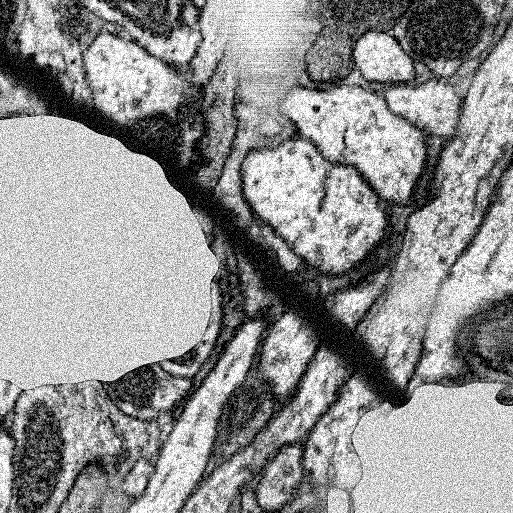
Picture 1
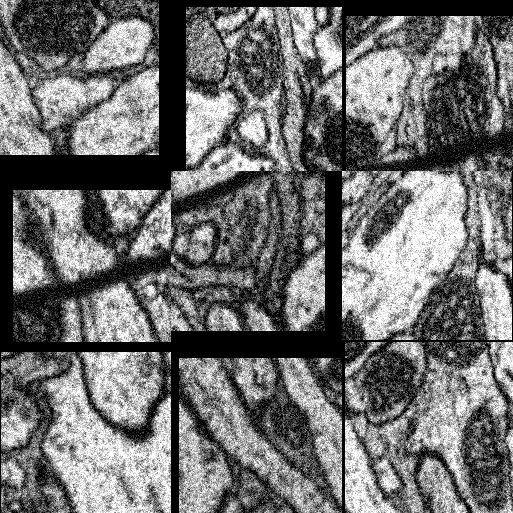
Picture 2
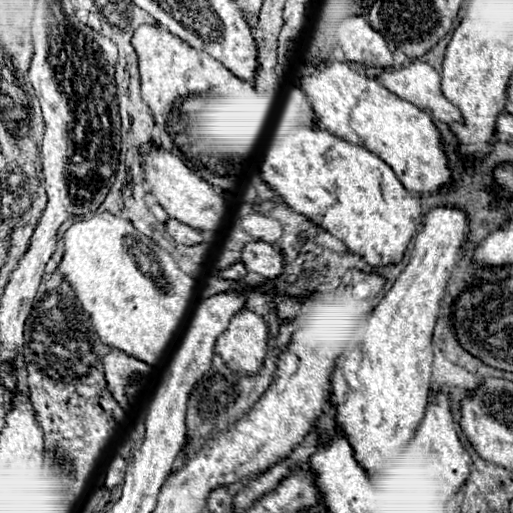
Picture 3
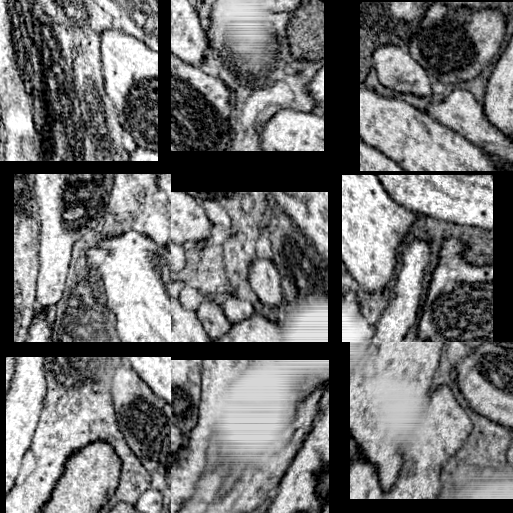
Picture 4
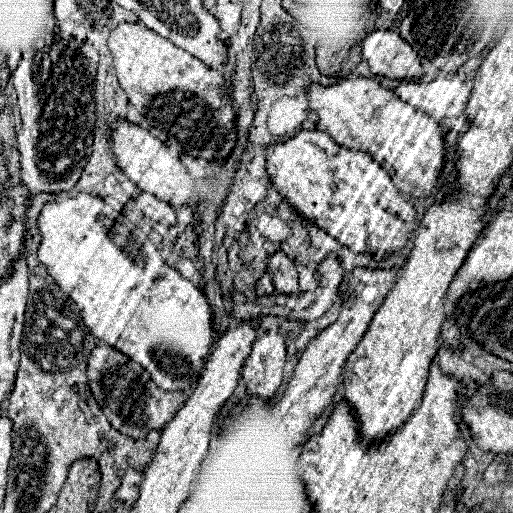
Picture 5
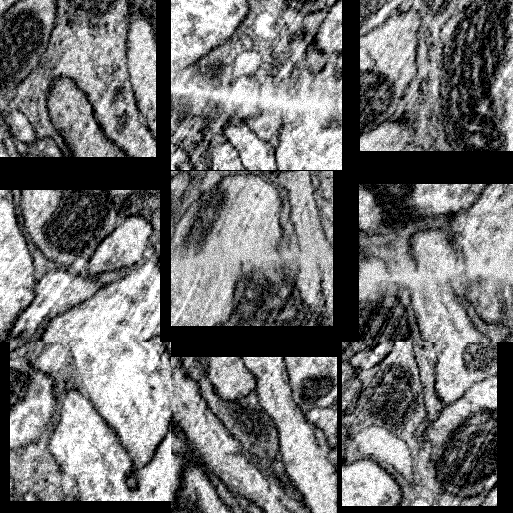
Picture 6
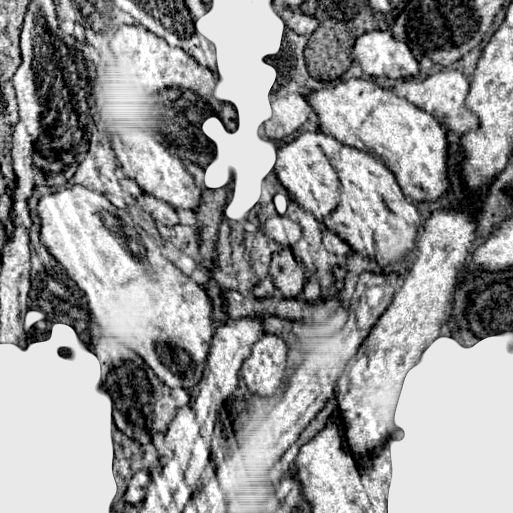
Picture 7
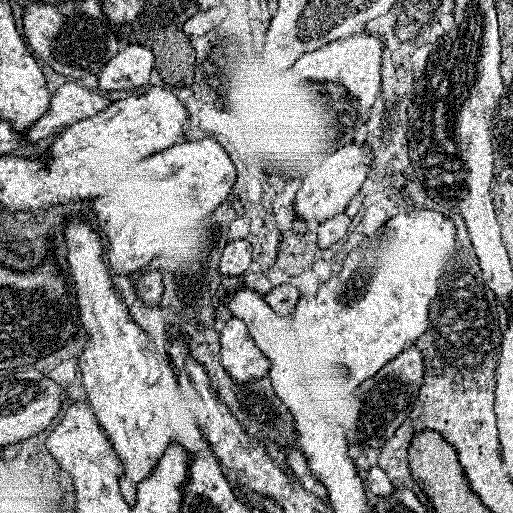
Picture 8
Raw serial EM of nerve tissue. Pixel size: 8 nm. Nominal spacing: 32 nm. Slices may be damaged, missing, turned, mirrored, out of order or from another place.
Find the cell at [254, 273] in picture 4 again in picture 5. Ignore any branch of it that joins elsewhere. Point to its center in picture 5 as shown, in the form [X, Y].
[283, 271]

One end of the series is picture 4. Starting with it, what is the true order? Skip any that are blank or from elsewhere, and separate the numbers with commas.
4, 8, 6, 3, 7, 5, 2, 1

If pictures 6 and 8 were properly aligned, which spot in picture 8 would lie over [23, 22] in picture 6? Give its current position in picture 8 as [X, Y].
[392, 382]

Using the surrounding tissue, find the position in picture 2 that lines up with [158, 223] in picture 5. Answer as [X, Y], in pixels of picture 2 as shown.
[350, 207]

